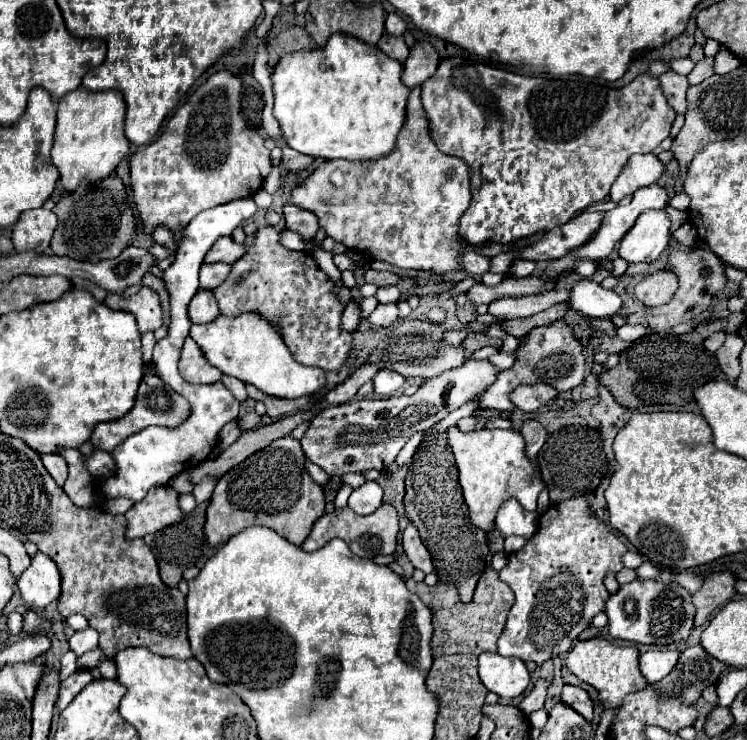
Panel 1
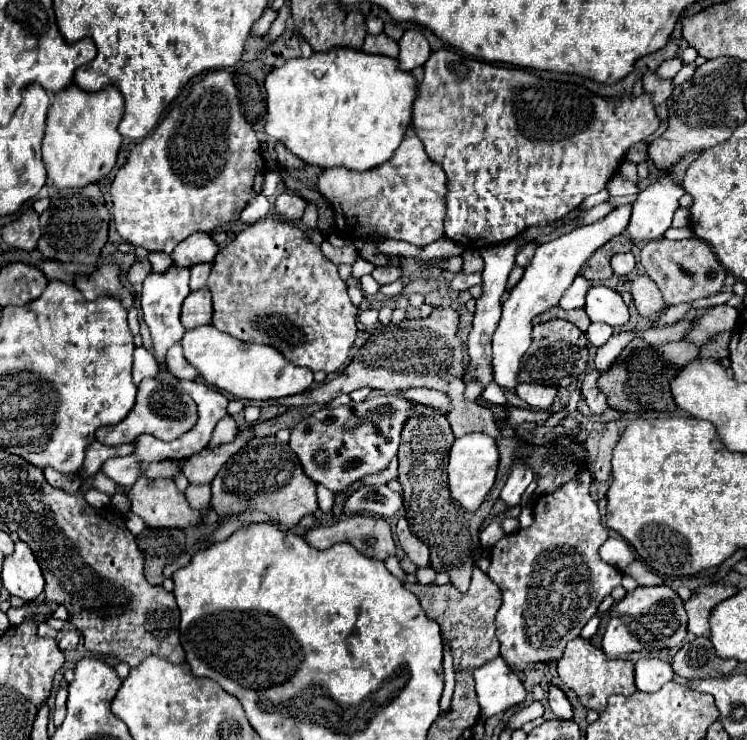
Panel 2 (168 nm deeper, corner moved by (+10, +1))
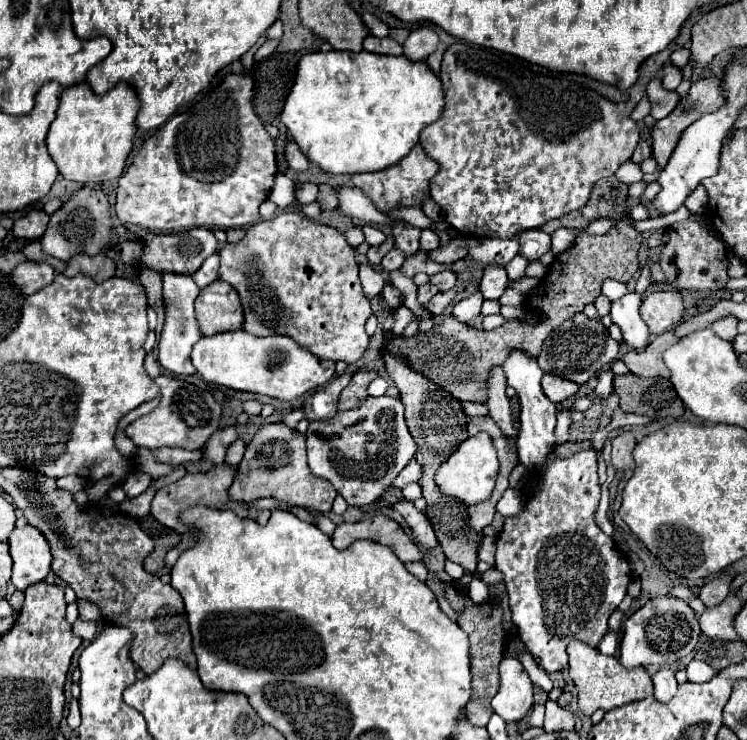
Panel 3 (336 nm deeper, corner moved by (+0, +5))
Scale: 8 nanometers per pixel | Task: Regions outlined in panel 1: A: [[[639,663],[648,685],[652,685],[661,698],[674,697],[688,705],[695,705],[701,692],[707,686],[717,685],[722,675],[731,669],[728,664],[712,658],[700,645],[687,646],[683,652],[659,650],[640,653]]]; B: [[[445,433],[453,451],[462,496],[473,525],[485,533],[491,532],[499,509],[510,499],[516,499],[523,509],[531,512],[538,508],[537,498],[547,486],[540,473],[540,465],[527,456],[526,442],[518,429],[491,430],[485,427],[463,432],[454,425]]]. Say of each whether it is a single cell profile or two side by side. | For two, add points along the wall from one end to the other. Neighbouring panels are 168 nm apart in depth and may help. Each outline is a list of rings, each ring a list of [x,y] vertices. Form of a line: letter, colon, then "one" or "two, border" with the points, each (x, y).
A: two, border (680, 652), (676, 664), (663, 677), (651, 684)
B: one

